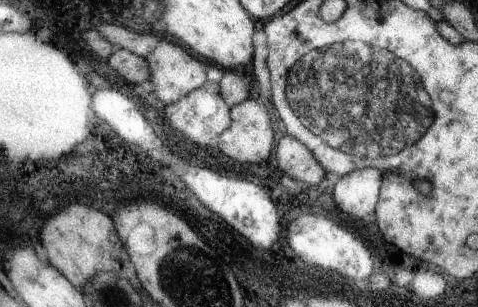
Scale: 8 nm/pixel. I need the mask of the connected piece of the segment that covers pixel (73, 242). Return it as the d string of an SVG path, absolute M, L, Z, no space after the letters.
M71 202L71 206L63 206L63 210L57 210L51 218L47 218L47 222L43 224L43 230L41 230L41 242L43 242L45 250L47 250L47 260L57 270L62 271L78 290L82 290L90 278L94 277L99 270L117 271L126 280L129 279L137 290L143 289L126 247L117 238L113 220L105 212L101 212L101 210L93 208L93 206L87 206L85 202Z

